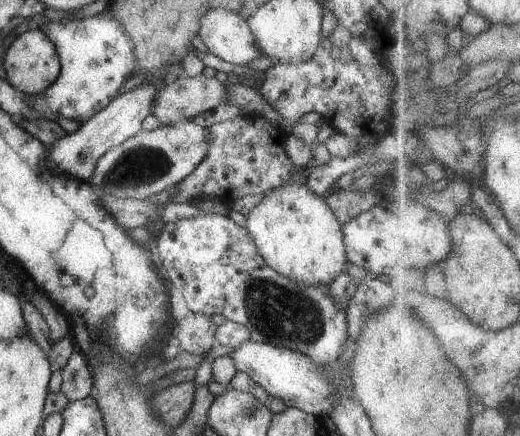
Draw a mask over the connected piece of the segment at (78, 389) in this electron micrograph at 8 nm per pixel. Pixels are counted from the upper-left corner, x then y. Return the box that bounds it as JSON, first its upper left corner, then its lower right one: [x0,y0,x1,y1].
[59,352,93,402]

